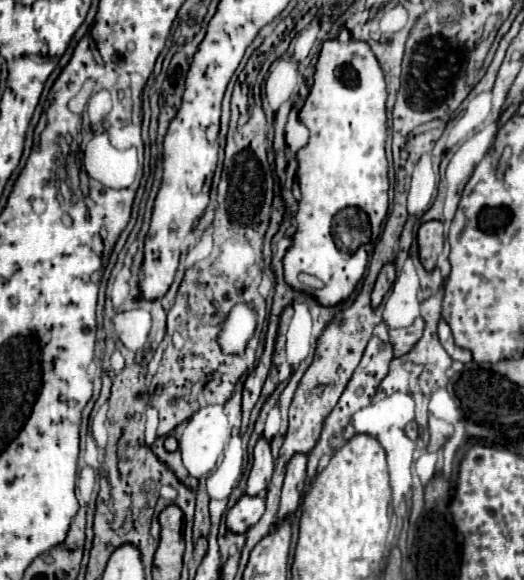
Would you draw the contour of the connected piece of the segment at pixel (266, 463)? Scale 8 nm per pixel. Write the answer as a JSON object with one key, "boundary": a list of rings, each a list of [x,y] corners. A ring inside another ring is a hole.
{"boundary":[[[260,438],[254,448],[254,462],[252,462],[252,470],[248,476],[246,494],[258,496],[260,492],[264,492],[270,482],[272,470],[274,470],[274,458],[270,454],[270,442],[266,438]]]}

